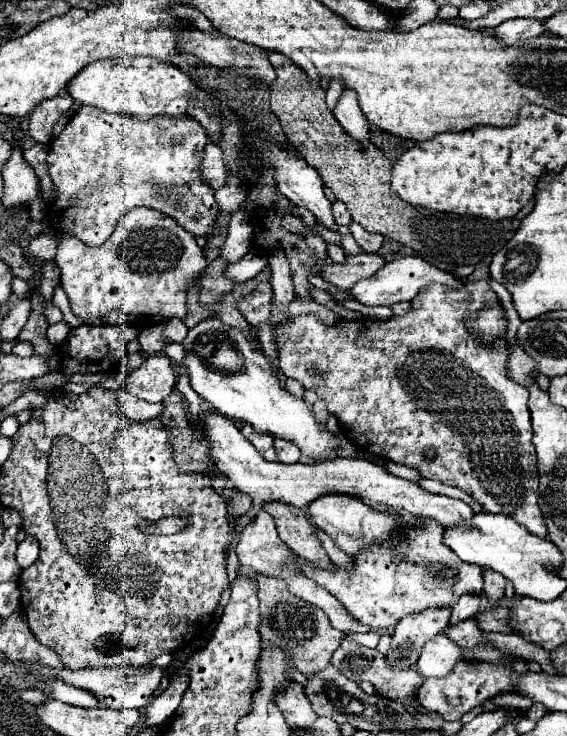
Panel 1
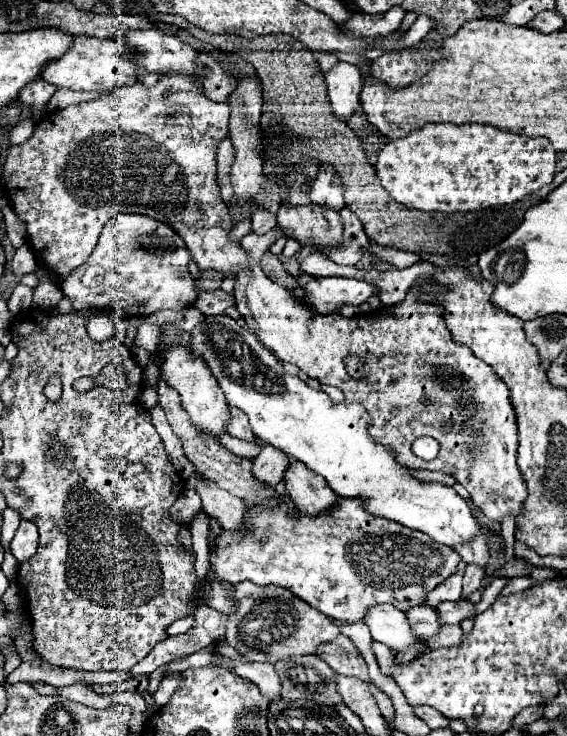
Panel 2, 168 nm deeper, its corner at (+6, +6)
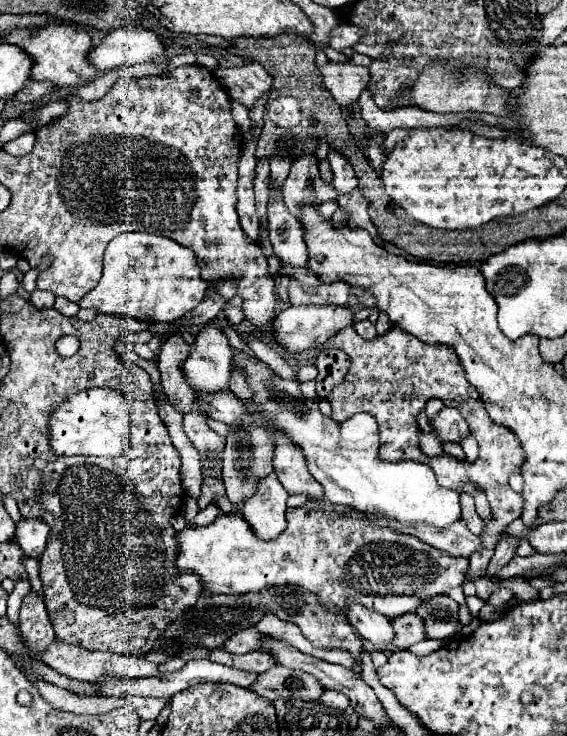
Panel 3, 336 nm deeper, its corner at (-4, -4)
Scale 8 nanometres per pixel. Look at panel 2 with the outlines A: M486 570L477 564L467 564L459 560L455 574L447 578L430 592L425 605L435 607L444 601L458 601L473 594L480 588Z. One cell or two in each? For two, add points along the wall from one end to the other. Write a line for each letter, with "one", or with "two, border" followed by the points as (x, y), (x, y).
A: two, border (467, 564), (462, 577), (461, 593), (464, 597)

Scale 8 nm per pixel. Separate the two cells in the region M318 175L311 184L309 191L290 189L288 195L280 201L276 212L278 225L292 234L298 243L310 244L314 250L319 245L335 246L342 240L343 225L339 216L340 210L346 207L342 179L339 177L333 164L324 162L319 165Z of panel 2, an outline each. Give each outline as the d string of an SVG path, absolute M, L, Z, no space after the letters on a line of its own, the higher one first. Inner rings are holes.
M324 162L319 168L309 189L310 199L315 204L328 205L339 213L346 207L342 179L330 162Z
M300 188L288 190L288 195L280 201L275 217L278 220L277 224L286 229L287 233L292 234L294 240L301 245L310 244L314 250L317 250L319 245L339 245L342 240L343 225L339 213L328 205L315 204L310 199L309 191Z

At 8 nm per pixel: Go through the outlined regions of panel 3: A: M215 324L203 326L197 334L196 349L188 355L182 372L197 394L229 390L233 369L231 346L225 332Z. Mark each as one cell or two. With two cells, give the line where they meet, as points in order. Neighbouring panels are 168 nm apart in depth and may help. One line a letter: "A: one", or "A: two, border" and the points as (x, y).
A: one

